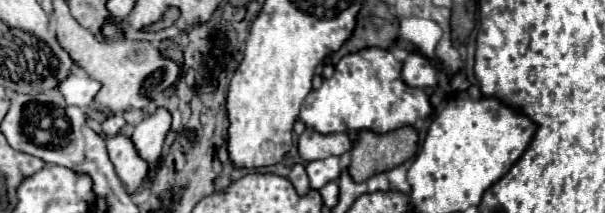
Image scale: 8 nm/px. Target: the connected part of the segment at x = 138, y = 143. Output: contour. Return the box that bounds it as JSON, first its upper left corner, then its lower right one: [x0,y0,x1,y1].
[131,108,171,162]

